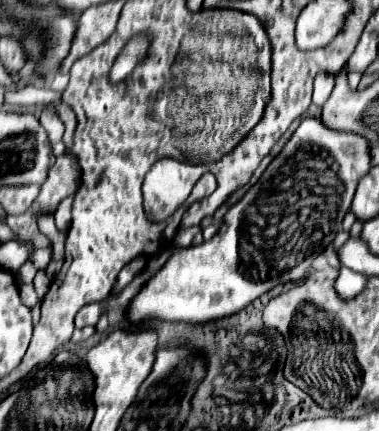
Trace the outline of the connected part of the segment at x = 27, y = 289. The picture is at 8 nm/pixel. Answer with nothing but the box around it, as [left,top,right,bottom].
[19,284,40,308]

